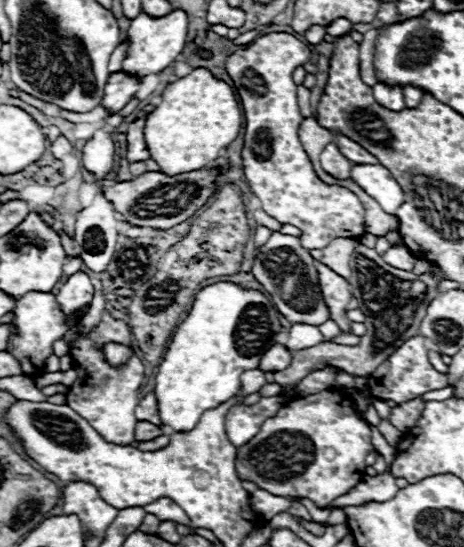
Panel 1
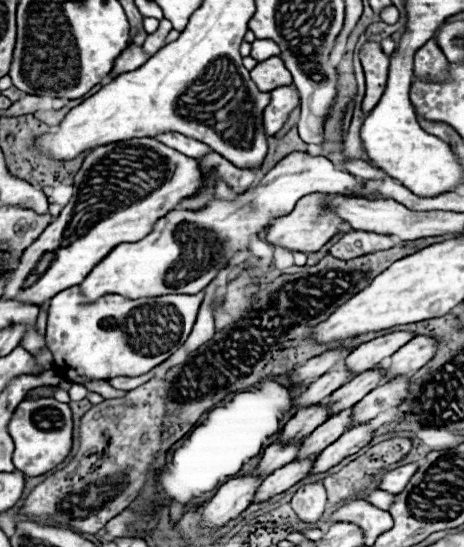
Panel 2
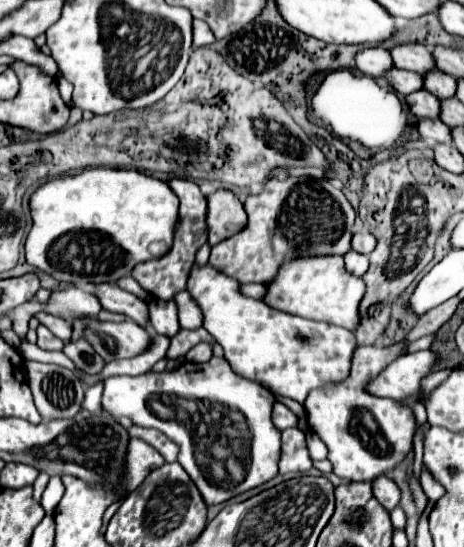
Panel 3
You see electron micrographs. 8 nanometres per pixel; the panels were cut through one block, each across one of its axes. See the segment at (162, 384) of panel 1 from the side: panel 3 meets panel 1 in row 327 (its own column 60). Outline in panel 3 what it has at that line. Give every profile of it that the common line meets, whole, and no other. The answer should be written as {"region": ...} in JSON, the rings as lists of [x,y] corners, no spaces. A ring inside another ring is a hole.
{"region":[[[88,168],[76,176],[50,180],[30,198],[34,224],[26,238],[26,260],[60,282],[86,282],[94,286],[106,282],[114,286],[120,278],[130,276],[136,264],[160,258],[170,250],[180,222],[178,208],[180,202],[170,184],[138,170]]]}

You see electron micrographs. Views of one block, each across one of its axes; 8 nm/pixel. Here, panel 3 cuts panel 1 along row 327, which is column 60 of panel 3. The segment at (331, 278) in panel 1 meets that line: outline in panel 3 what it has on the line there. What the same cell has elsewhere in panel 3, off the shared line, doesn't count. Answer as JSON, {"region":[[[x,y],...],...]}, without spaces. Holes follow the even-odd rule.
{"region":[[[38,326],[38,346],[42,348],[42,350],[62,350],[64,348],[64,340],[60,340],[60,338],[56,338],[46,326]]]}

